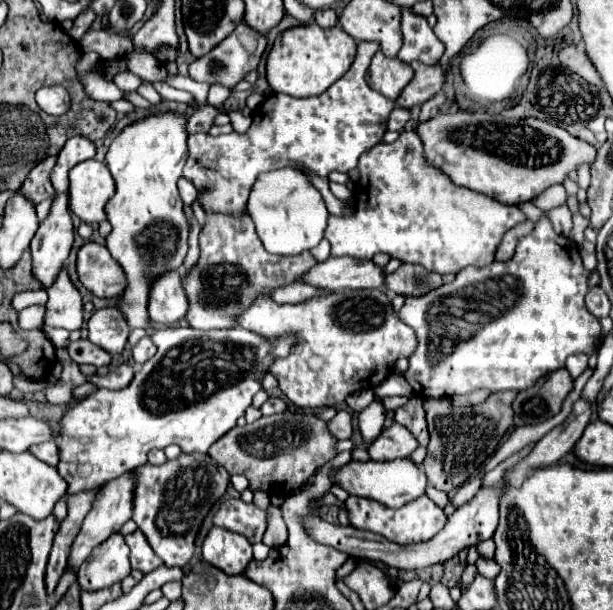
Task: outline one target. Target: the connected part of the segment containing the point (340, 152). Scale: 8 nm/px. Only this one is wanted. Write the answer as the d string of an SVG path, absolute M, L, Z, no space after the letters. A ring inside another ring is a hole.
M359 42L349 72L345 72L345 76L341 76L325 96L297 100L285 94L271 94L255 108L253 124L245 136L237 132L217 138L209 134L191 134L187 140L189 156L183 176L203 192L201 202L205 212L243 212L253 182L267 170L283 166L297 168L303 164L311 172L327 176L331 170L349 172L356 168L361 154L381 142L385 120L395 108L393 100L371 90L365 82L365 72L377 50L377 44L373 42Z

